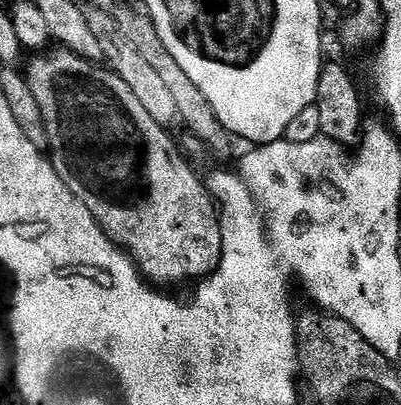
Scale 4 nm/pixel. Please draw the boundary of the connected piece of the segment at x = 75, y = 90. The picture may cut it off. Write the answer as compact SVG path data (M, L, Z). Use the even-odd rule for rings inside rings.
M60 46L53 49L55 49L54 52L51 52L52 50L45 50L32 57L34 60L29 64L27 79L31 93L35 94L35 100L39 104L39 109L42 110L43 124L46 127L47 152L51 157L53 169L57 171L61 181L80 198L83 206L87 206L87 210L91 210L91 214L99 222L101 229L109 235L110 240L118 248L127 253L129 259L136 264L137 271L150 284L154 286L165 286L161 284L185 284L188 280L200 282L208 278L221 262L223 234L221 233L219 208L209 194L206 181L202 177L200 180L181 161L181 156L177 153L177 148L173 145L172 138L169 137L170 133L159 122L155 122L155 118L151 118L151 114L147 114L147 110L143 110L143 105L140 104L139 98L135 98L135 94L131 94L131 86L127 86L127 82L123 82L123 78L119 78L104 63L84 60L79 54L75 54L69 51L69 49Z

